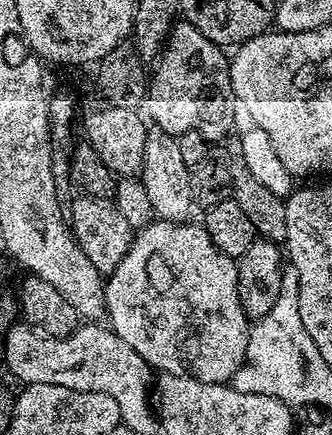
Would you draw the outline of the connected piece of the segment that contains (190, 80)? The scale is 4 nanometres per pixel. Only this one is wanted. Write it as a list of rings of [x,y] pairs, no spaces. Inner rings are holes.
[[[183,20],[177,21],[168,34],[168,41],[162,47],[162,53],[155,63],[156,71],[151,71],[150,81],[146,86],[147,117],[153,118],[155,129],[163,134],[179,136],[186,132],[198,132],[209,144],[219,143],[233,133],[232,125],[236,122],[236,110],[238,114],[238,103],[236,94],[232,91],[230,80],[230,58],[221,47],[216,46],[194,24]]]

